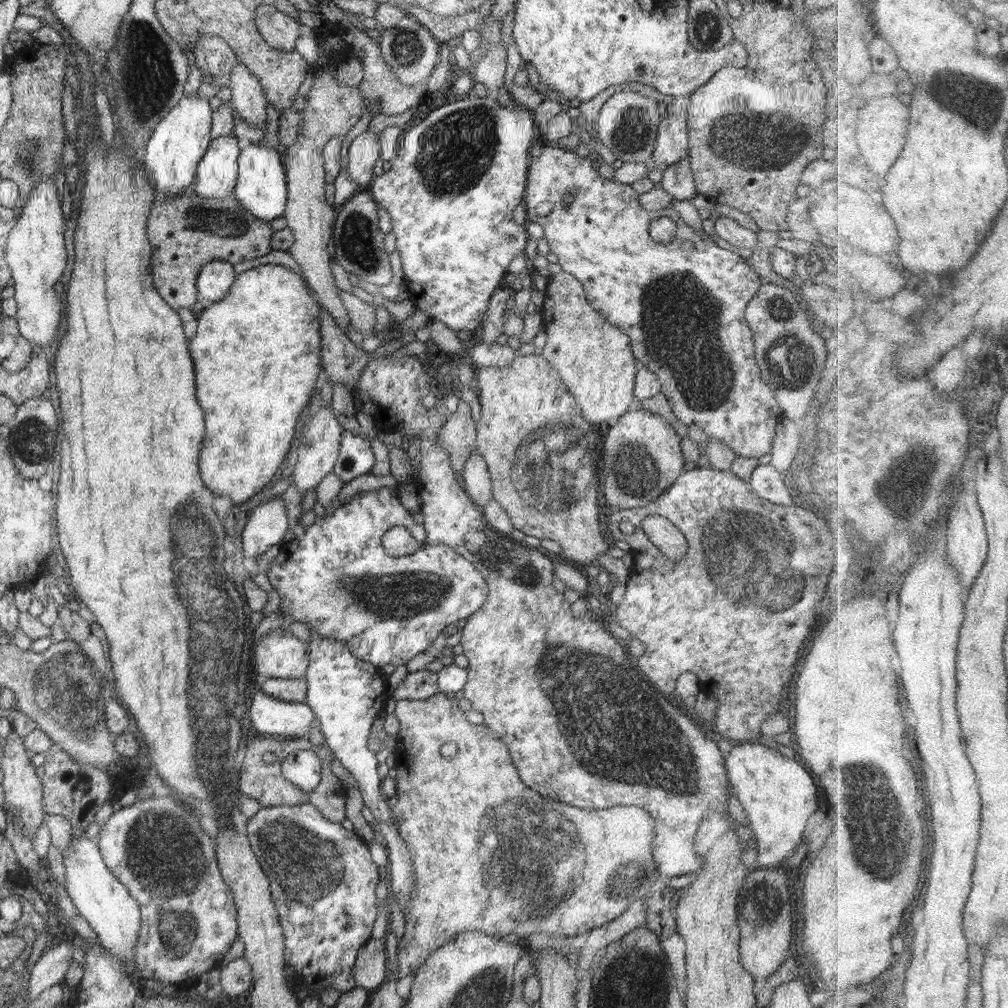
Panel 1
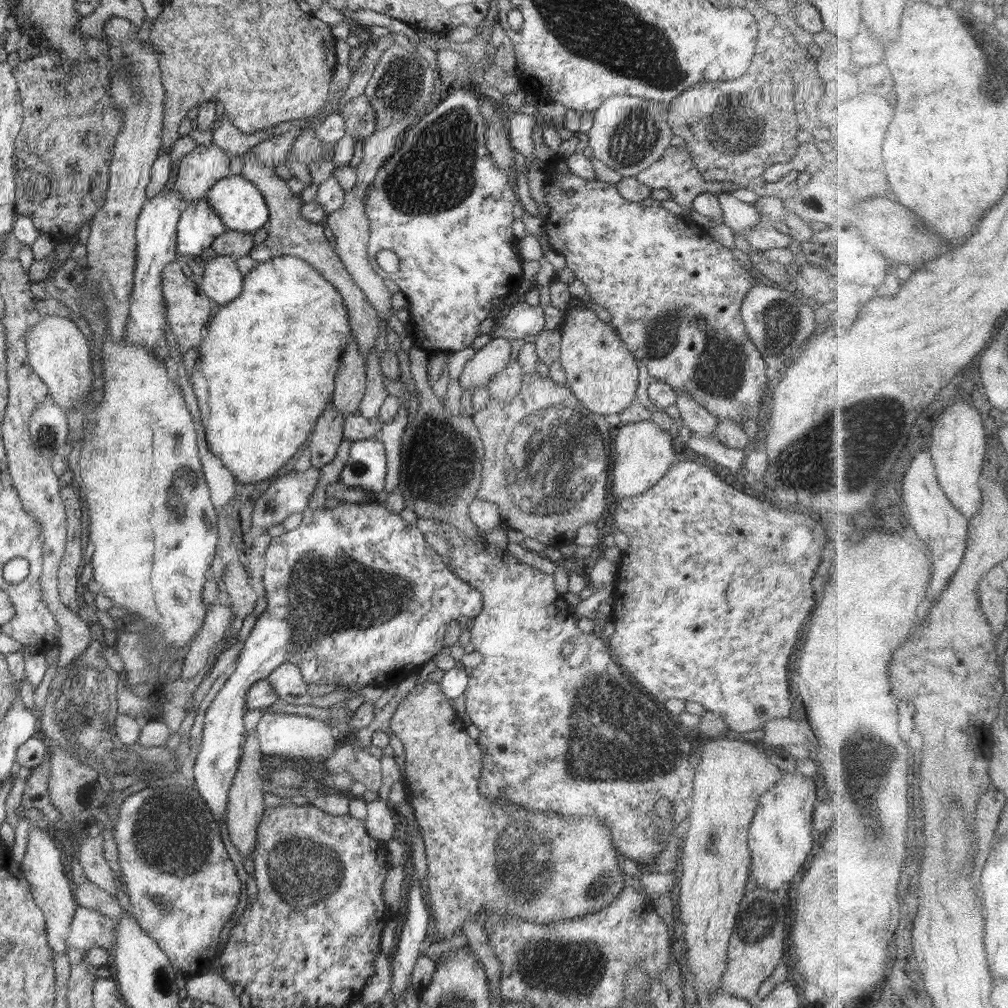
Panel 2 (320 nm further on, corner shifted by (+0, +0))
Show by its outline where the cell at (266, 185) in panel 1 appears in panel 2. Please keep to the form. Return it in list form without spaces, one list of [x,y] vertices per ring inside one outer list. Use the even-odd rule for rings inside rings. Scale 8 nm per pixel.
[[[230,175],[218,181],[206,193],[205,199],[227,230],[255,233],[269,221],[269,210],[262,193],[241,175]]]

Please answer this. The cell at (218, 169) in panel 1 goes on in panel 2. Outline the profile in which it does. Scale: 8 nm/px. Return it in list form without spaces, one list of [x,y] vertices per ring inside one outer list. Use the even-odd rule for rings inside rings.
[[[205,198],[184,204],[177,224],[177,256],[202,256],[226,230],[226,225]]]

